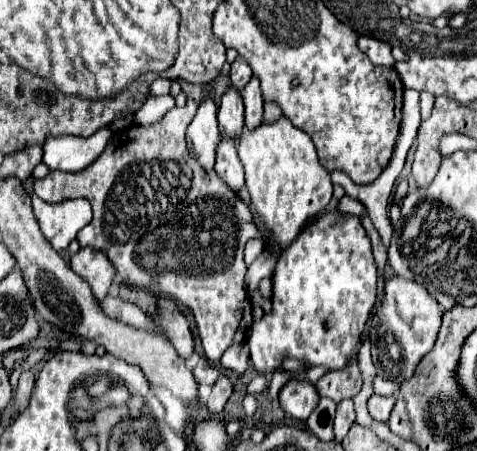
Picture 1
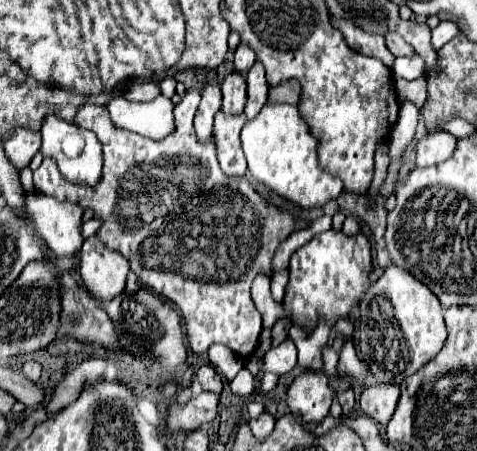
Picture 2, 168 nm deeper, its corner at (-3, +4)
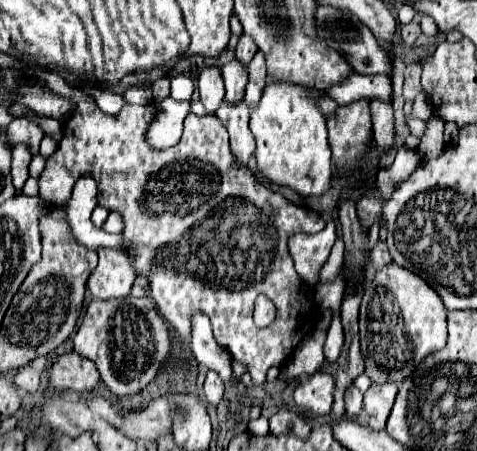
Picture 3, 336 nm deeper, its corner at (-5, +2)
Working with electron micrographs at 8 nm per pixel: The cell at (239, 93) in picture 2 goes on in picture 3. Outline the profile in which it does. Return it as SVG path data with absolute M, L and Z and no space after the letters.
M237 59L227 61L223 67L223 81L225 81L225 101L229 105L241 103L245 97L245 85L247 85L247 67L239 63Z

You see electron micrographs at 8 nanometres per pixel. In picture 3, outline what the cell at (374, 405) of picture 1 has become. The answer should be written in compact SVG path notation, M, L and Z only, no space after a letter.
M383 383L383 385L371 385L365 393L365 411L369 415L369 427L371 429L385 429L387 417L391 413L393 401L397 395L397 383Z

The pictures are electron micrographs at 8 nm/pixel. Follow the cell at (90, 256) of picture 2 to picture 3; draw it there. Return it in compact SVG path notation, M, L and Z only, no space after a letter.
M99 249L99 265L89 277L89 291L97 299L117 299L129 295L137 271L127 253L115 249Z

